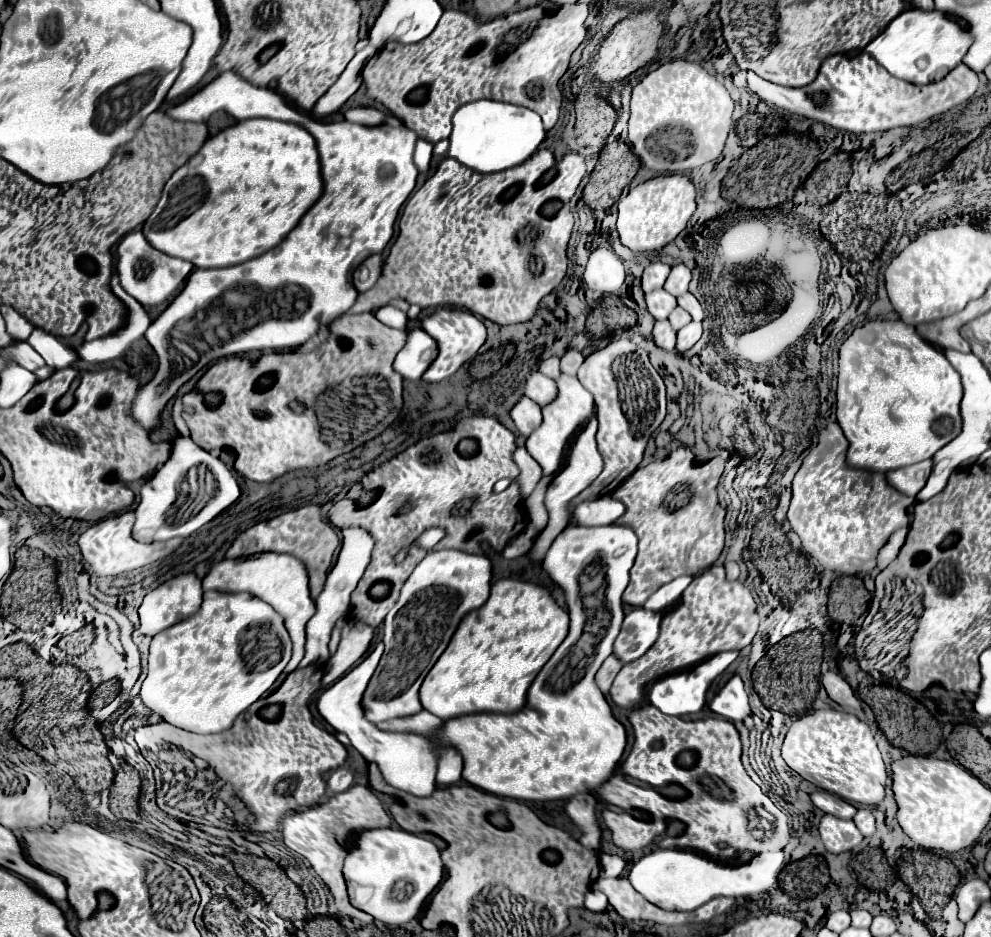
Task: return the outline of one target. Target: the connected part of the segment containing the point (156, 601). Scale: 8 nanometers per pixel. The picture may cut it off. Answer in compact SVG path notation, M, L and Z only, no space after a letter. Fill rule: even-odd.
M184 573L184 575L178 575L166 583L162 583L160 587L156 587L154 591L150 591L140 609L138 609L138 615L140 615L140 633L142 635L150 635L154 637L156 633L176 625L178 621L184 621L188 617L192 617L202 605L202 583L200 579L194 575L194 573Z

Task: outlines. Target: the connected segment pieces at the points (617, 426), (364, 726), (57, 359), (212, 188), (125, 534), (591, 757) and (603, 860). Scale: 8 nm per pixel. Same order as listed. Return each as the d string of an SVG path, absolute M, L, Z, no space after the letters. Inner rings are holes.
M628 339L612 341L604 349L586 357L578 369L578 381L592 393L596 401L596 419L600 421L596 441L598 451L604 457L604 471L570 503L570 511L576 503L596 499L608 493L610 485L614 487L628 479L630 473L634 473L634 469L638 469L642 463L652 433L666 417L666 385L658 371L650 365L648 353Z
M382 641L375 645L374 651L370 653L370 657L362 659L362 663L358 663L352 671L350 677L340 677L334 685L330 685L328 689L324 689L318 695L318 711L320 715L340 733L348 735L352 747L366 759L366 761L374 761L382 773L382 777L386 779L388 785L402 789L406 793L412 793L416 797L428 797L436 783L434 783L434 775L436 775L436 755L430 749L428 739L420 737L420 735L404 735L404 733L384 733L378 731L374 727L374 723L366 721L362 717L362 707L360 707L360 699L362 693L380 661L384 653L384 644Z
M34 329L34 333L30 335L28 343L44 357L46 365L50 365L54 369L68 367L76 359L74 349L62 345L54 335L50 335L50 333L42 331L42 329Z
M246 119L218 135L210 137L200 149L202 161L192 171L200 175L208 187L208 195L198 211L170 227L170 213L174 209L156 205L154 213L142 225L142 233L152 247L166 255L186 259L200 269L232 267L274 249L304 217L304 213L322 197L324 181L320 173L320 157L316 139L298 123L274 121L274 119Z
M126 511L126 513L112 515L112 517L98 521L94 527L90 527L88 531L84 531L80 535L78 545L80 545L82 557L94 569L96 575L116 577L116 575L140 569L144 565L150 565L154 561L160 561L160 559L172 555L184 541L184 539L176 537L176 539L170 539L164 543L138 543L132 537L132 527L134 527L134 511Z
M614 523L602 527L568 525L564 533L554 539L542 567L564 589L570 613L570 633L542 667L542 673L538 673L534 685L530 685L528 707L514 715L478 713L444 723L438 737L460 751L464 759L464 781L498 797L536 803L560 799L566 801L576 793L590 793L612 775L626 747L626 731L622 723L614 719L606 697L594 683L594 675L602 661L612 653L612 643L624 619L620 597L628 585L628 571L636 557L636 545L636 533L626 525Z
M600 851L600 865L602 865L602 875L604 877L618 877L620 873L622 873L622 869L624 869L624 861L620 859L620 857L616 857L616 855L608 855L608 853L602 853Z

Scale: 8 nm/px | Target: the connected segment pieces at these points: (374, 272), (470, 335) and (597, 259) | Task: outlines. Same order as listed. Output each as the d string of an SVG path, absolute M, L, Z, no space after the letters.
M380 255L368 257L368 259L364 261L364 265L368 267L370 275L368 275L368 279L366 279L364 283L358 283L356 287L372 287L372 285L378 281L378 277L380 277L380 271L382 271L382 259L380 259Z
M454 307L438 309L434 315L426 317L422 321L422 329L438 341L438 349L440 349L436 361L428 367L428 371L422 377L428 383L438 383L438 381L454 375L458 371L458 367L462 363L470 361L478 353L482 343L486 341L486 327L482 325L482 321L476 315L462 311L462 309L454 309Z
M598 247L592 251L586 269L584 269L584 281L592 291L600 293L616 293L624 283L624 265L622 259L612 251Z

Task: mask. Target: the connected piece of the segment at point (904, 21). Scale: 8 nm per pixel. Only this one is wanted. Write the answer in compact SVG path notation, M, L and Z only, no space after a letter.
M906 9L900 13L864 51L872 55L878 63L890 71L890 75L926 85L940 81L950 73L956 65L962 63L964 53L974 43L974 37L964 31L958 23L946 19L940 11L922 11L922 9Z

